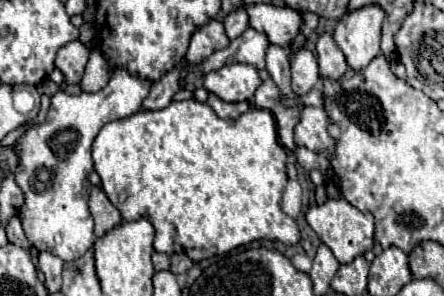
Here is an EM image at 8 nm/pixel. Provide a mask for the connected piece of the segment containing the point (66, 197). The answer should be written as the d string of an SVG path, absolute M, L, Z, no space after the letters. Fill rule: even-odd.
M118 67L108 85L98 93L68 95L58 91L52 97L46 121L28 129L18 139L16 151L22 163L16 171L16 181L26 195L20 209L20 221L28 241L38 251L48 251L64 261L74 261L94 245L94 221L88 211L88 173L94 169L90 155L92 141L102 125L134 115L150 87L150 79L142 79L128 73L128 69Z

